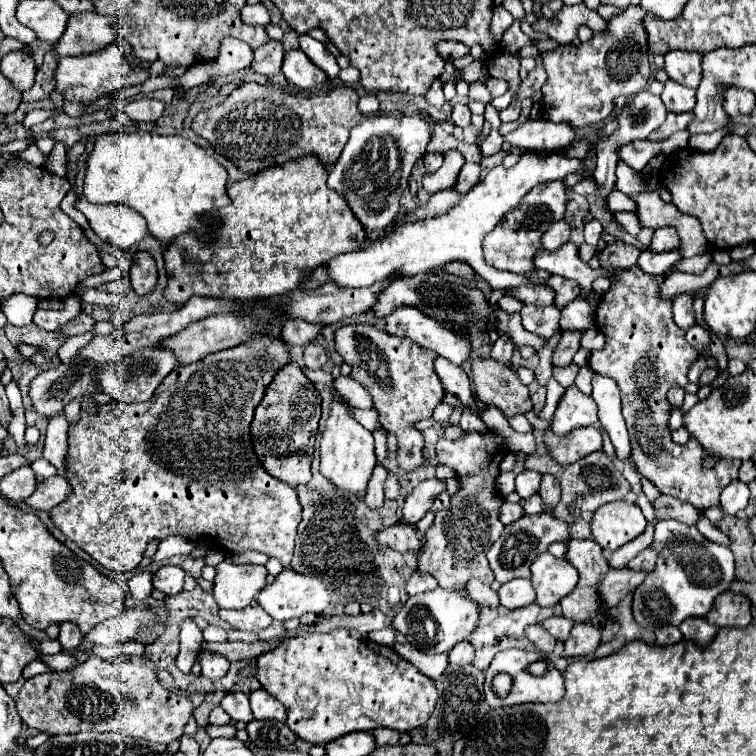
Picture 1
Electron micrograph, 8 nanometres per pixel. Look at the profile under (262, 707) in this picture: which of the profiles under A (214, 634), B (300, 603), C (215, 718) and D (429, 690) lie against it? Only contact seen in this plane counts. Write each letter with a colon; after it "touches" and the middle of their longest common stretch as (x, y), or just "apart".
A: apart
B: apart
C: apart
D: touches (277, 700)

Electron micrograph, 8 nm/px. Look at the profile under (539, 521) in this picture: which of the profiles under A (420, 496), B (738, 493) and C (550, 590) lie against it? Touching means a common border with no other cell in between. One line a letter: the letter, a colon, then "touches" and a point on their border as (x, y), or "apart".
A: apart
B: apart
C: touches (533, 561)

